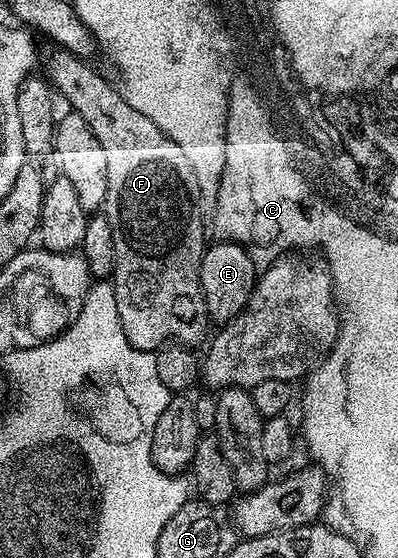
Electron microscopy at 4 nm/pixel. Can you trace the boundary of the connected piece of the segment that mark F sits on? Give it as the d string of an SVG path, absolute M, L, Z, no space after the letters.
M54 50L54 53L46 60L46 72L44 76L52 85L55 93L59 97L62 96L70 103L69 107L84 118L84 122L88 122L92 126L92 134L96 134L96 138L100 142L100 146L104 146L104 159L108 166L108 194L104 205L104 215L108 222L108 227L112 229L112 246L114 247L114 275L112 277L112 285L116 298L116 314L120 318L120 326L124 330L124 334L128 338L128 342L133 348L139 348L142 352L154 352L163 347L167 342L173 342L178 346L195 346L202 339L205 341L206 327L212 324L206 303L204 302L204 294L202 293L202 283L200 282L200 270L202 269L202 253L207 247L208 240L202 237L202 212L200 207L198 191L198 180L194 177L192 166L188 166L188 158L184 158L184 150L180 150L180 146L176 142L172 142L172 138L165 136L156 126L156 122L152 122L152 118L148 118L144 114L140 114L140 110L136 110L136 106L132 106L126 101L125 95L117 87L114 88L90 65L83 57L73 56L72 53L65 50Z

